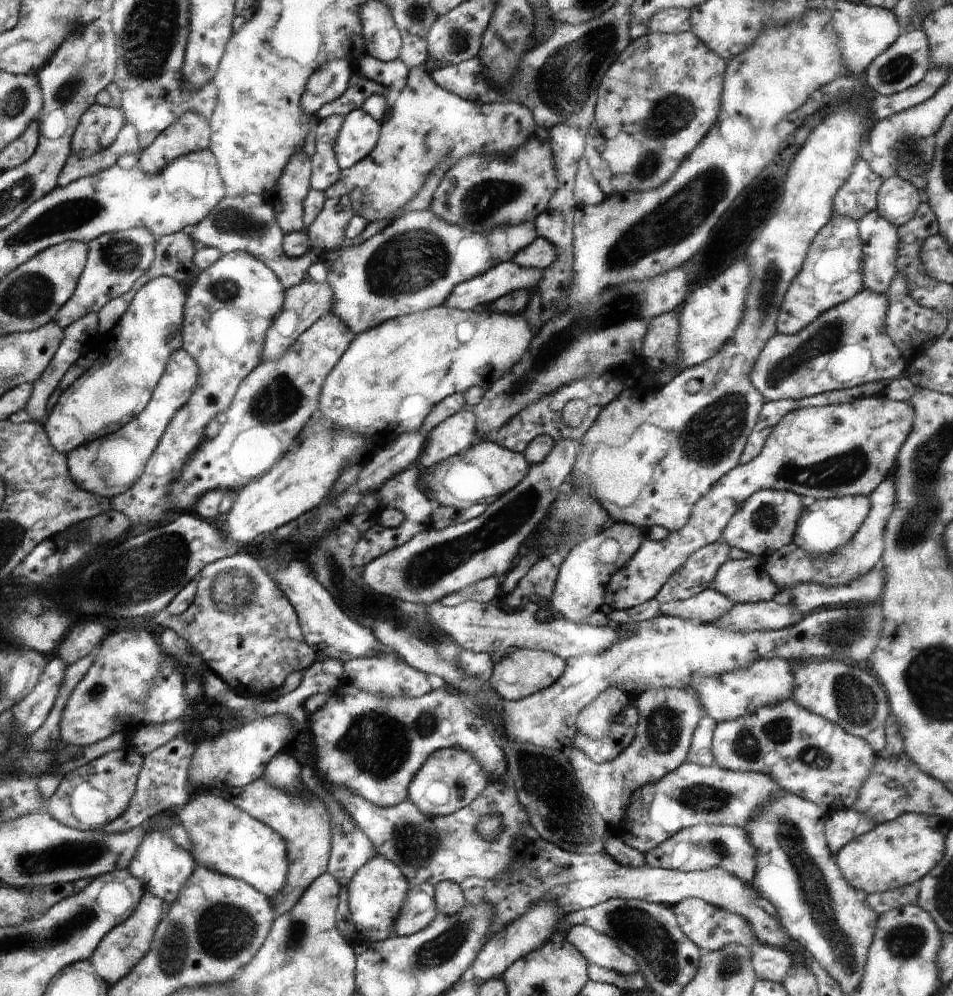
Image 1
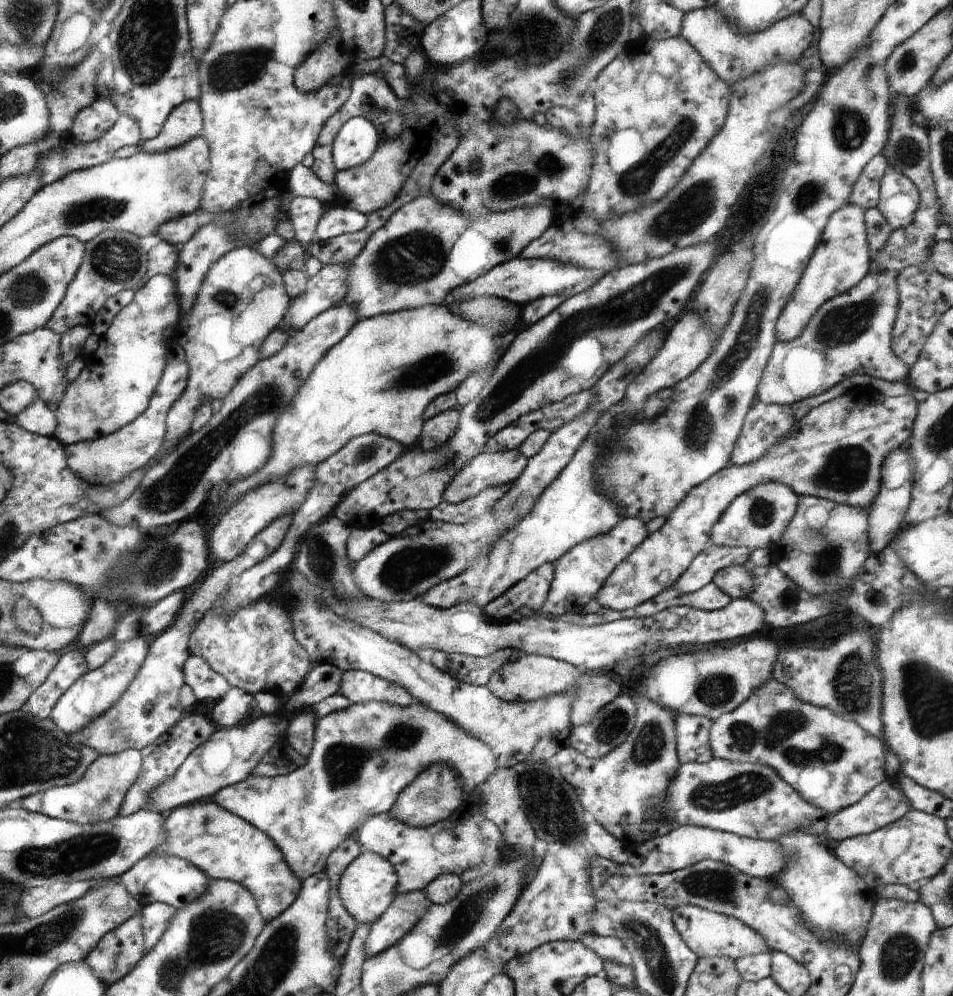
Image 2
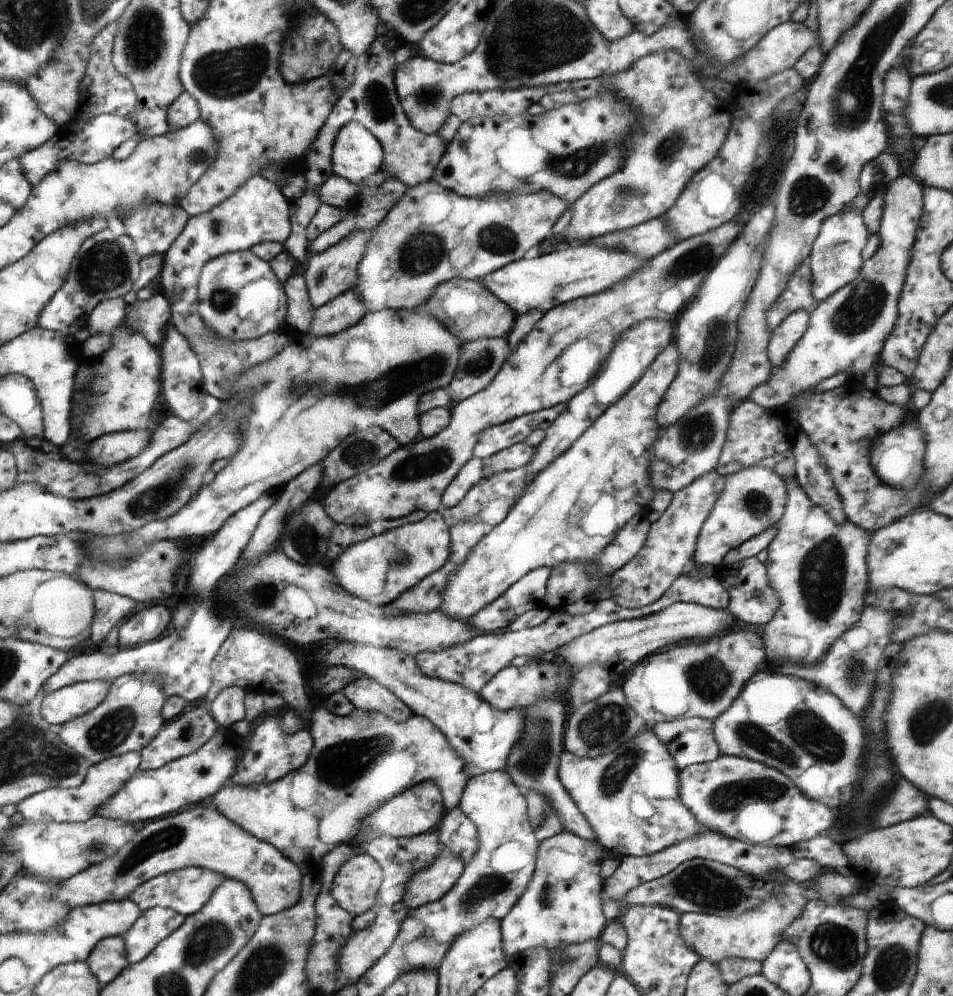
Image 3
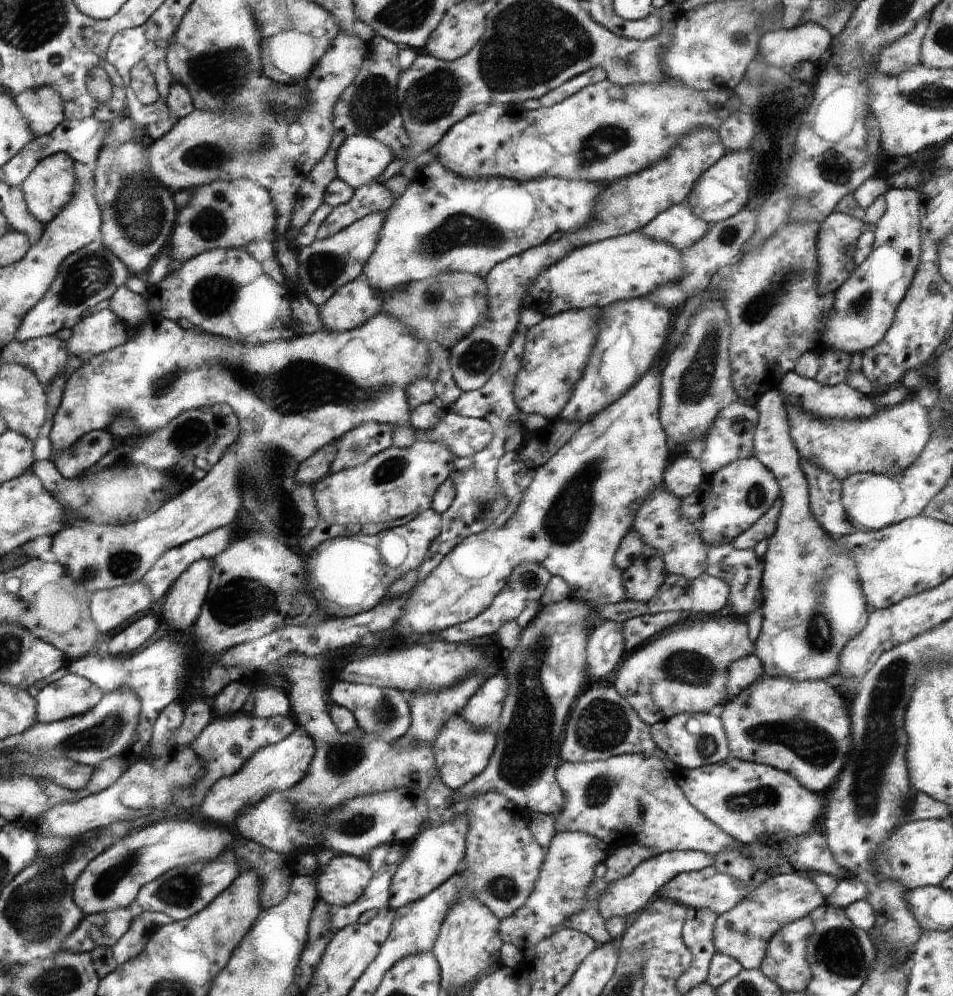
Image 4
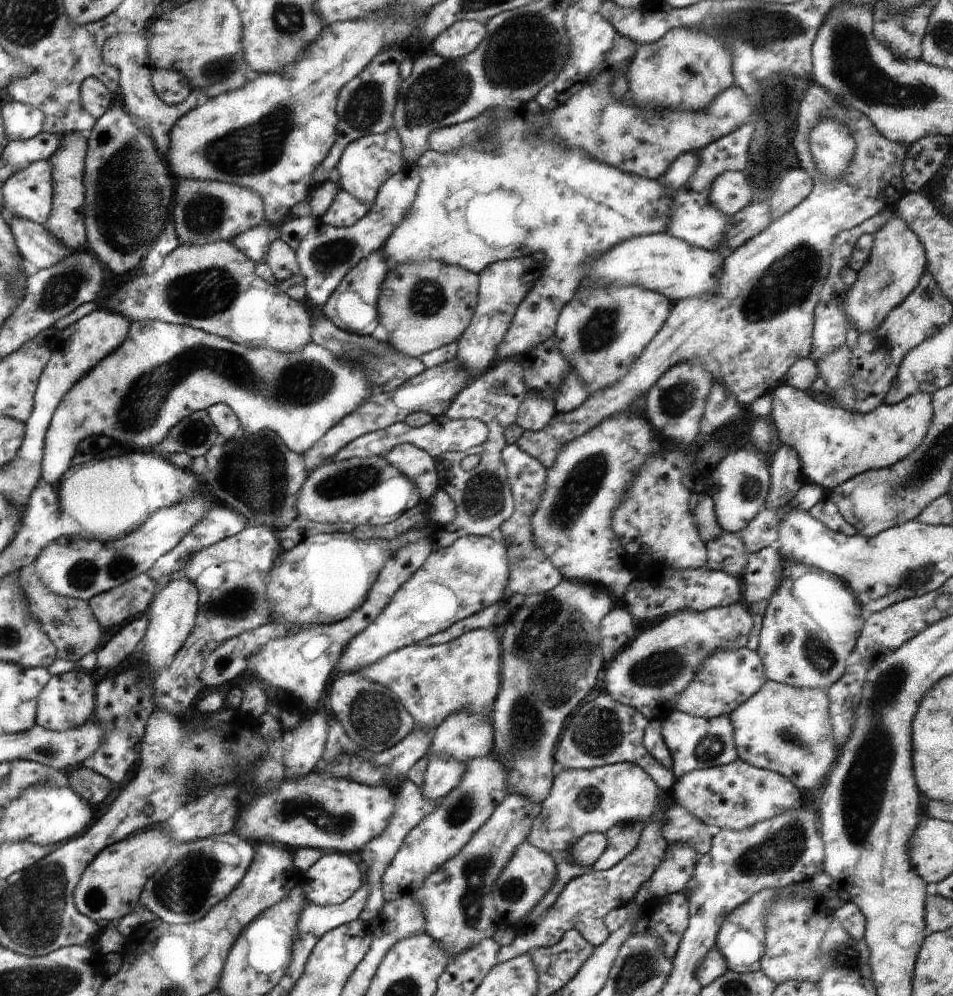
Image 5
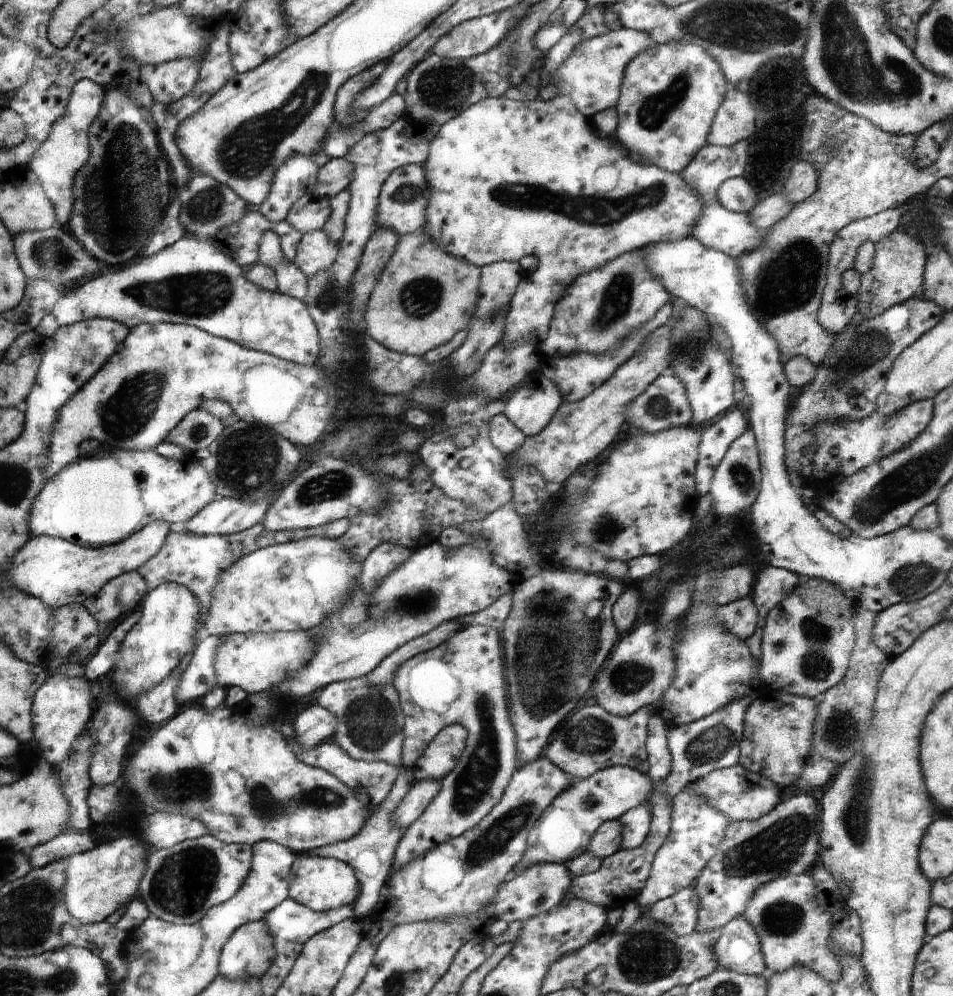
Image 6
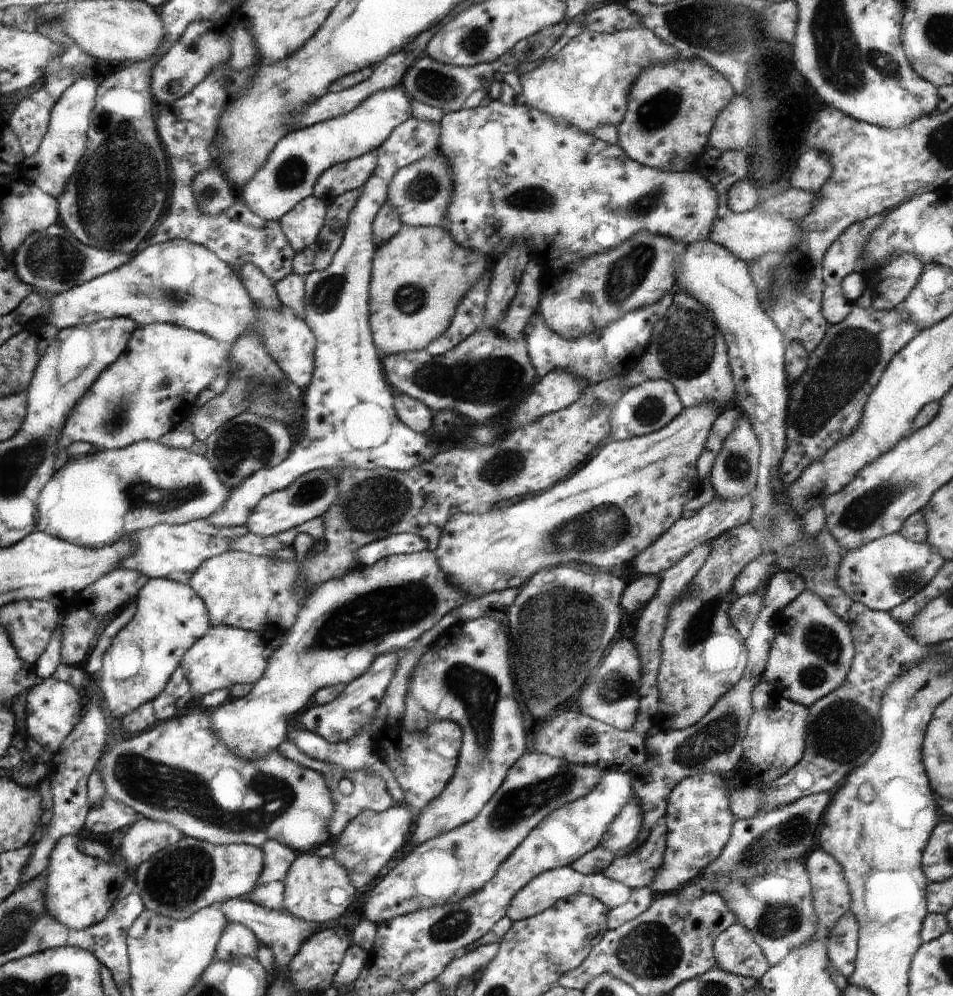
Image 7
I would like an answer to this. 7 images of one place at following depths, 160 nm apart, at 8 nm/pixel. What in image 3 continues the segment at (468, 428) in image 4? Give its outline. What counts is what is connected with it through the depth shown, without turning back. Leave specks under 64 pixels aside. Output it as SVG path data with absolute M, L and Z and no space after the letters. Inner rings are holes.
M566 403L539 410L536 413L522 415L502 425L491 427L485 431L476 446L474 457L488 458L499 450L524 443L526 437L536 429L546 430L558 417L567 410Z

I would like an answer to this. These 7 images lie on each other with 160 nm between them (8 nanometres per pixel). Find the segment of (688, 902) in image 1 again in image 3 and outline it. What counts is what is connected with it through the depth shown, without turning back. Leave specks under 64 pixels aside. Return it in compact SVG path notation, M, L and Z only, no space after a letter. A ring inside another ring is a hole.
M790 880L780 884L783 887L776 897L761 901L756 909L739 917L721 917L697 912L681 914L682 938L702 959L710 959L717 964L730 957L752 959L762 963L782 940L782 931L791 925L792 920L799 917L802 907L808 902L802 896L805 885Z

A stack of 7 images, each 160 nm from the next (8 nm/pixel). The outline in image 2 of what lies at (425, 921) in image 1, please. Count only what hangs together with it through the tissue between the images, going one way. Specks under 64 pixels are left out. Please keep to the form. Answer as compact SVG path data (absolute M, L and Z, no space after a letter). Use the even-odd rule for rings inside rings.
M422 891L396 894L389 910L371 925L368 938L364 942L366 958L372 958L400 942L410 930L414 929L422 914L425 914L430 906L430 899L426 898Z

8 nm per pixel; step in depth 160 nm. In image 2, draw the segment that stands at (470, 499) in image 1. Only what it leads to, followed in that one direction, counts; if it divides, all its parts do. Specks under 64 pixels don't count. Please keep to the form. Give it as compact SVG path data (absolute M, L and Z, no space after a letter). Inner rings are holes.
M486 447L453 479L445 491L444 500L459 504L486 488L511 485L521 477L528 463L522 448L492 451Z

